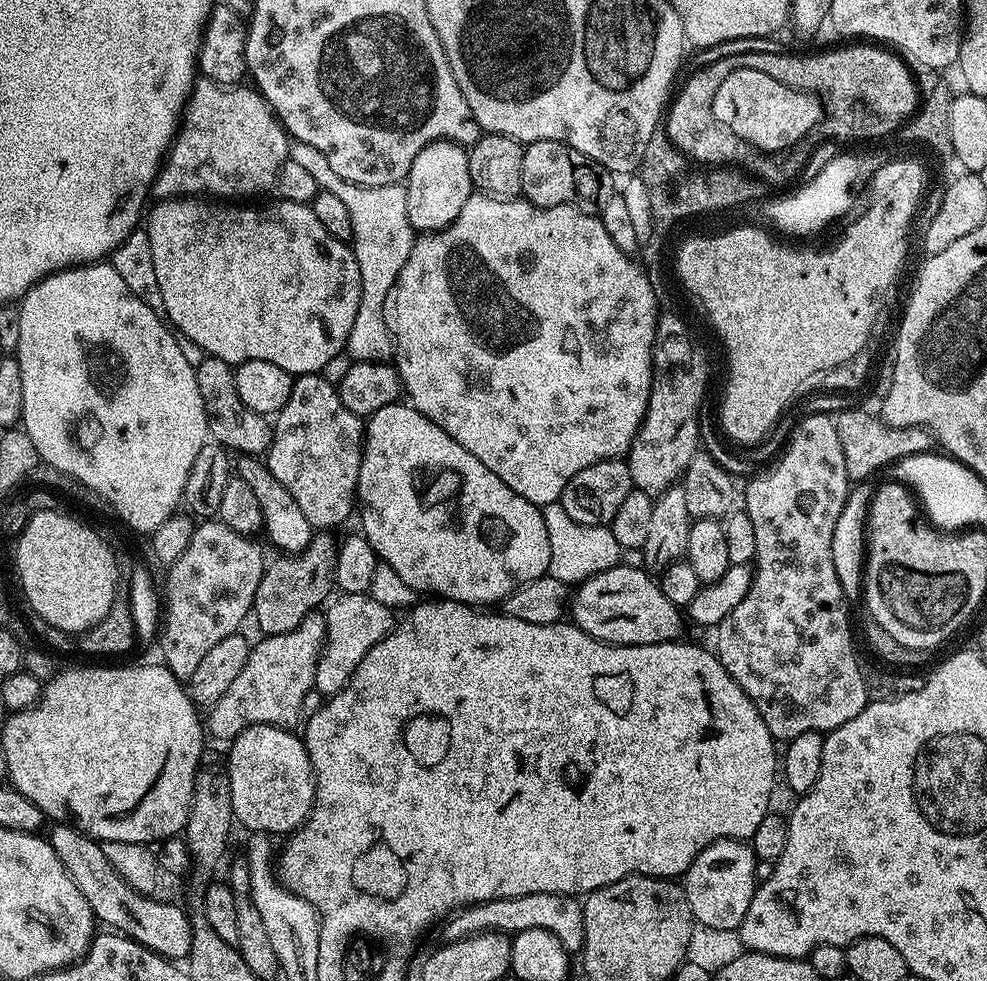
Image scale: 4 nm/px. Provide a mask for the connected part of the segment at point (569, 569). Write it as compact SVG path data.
M552 506L544 512L546 534L550 538L550 562L547 575L575 586L581 580L588 580L602 570L615 568L622 560L622 549L618 538L614 538L611 527L603 524L579 524L559 506Z

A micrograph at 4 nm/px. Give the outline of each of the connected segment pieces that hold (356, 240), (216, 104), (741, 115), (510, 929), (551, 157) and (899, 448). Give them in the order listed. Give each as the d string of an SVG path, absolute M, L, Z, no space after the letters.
M347 182L337 185L334 196L350 214L350 247L360 267L360 305L346 348L378 348L382 346L382 332L388 332L384 325L384 303L396 285L402 260L406 260L406 252L410 252L414 243L414 240L398 240L398 236L414 236L408 217L408 190L403 183L387 184L385 188L362 188Z
M211 78L197 79L192 85L182 127L162 176L162 184L164 180L166 187L176 191L173 193L248 198L244 196L260 196L277 187L281 169L289 159L290 137L259 91L240 87L217 84Z
M738 69L718 87L714 94L713 116L720 125L728 129L733 135L739 137L745 144L753 144L753 149L773 154L783 153L800 143L809 135L812 128L822 119L820 104L815 95L799 88L792 88L781 81L775 80L768 74L760 73L754 69Z
M557 892L487 900L481 904L470 904L449 915L443 921L443 928L443 939L448 942L476 936L480 932L515 934L522 930L546 930L557 936L569 953L576 954L584 946L584 905L575 896L563 896Z
M539 140L525 147L520 183L522 196L539 208L570 204L583 208L585 212L595 213L597 210L603 210L614 194L614 188L607 178L609 179L587 156L575 152L561 141Z
M860 408L844 411L835 417L839 441L842 442L843 456L847 458L847 468L853 479L858 482L869 479L878 468L894 464L912 454L927 453L934 444L931 433L921 427L892 427Z

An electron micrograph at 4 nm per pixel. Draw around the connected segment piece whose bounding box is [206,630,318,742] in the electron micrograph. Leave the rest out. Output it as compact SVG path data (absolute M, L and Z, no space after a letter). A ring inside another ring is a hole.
M297 630L292 632L289 635L280 635L280 636L273 636L271 638L264 638L261 639L262 642L260 645L253 647L251 651L249 651L248 654L248 661L246 662L246 666L242 670L242 674L238 674L238 678L234 682L234 686L230 686L230 690L228 691L227 694L223 696L220 701L214 705L211 705L210 712L212 712L212 717L209 718L207 717L206 720L206 728L209 733L212 732L216 736L221 736L222 739L225 740L225 742L231 741L233 738L237 737L240 735L241 732L245 732L247 728L250 726L254 726L255 724L275 724L279 727L286 728L286 729L291 729L293 727L292 723L295 722L296 719L299 718L300 716L300 699L303 698L304 695L307 694L308 691L313 691L314 685L316 683L316 676L317 676L317 669L318 669L318 648L316 652L315 644L316 640L312 636L307 636L306 633L304 633L304 630ZM284 651L292 652L300 652L300 676L298 673L296 673L296 660L292 656L284 656Z

